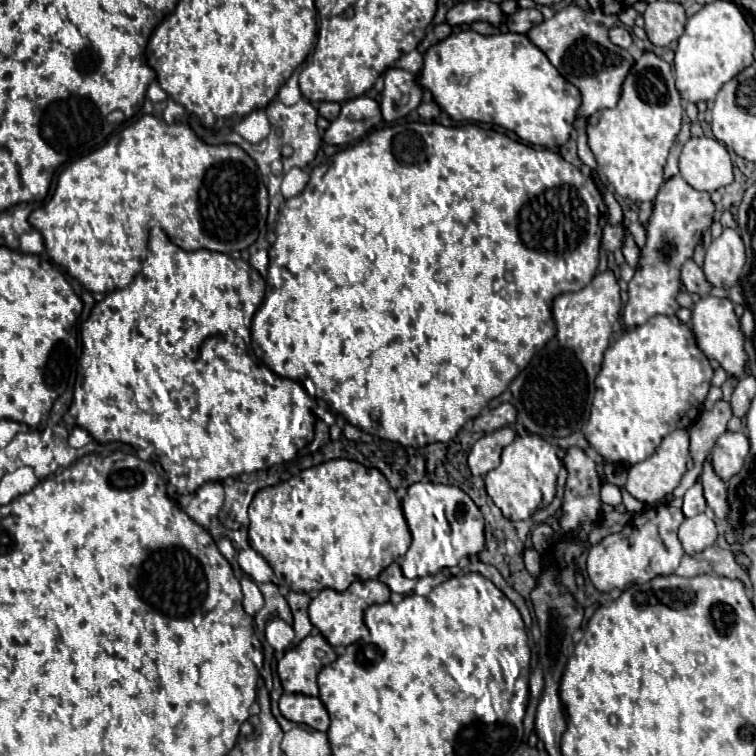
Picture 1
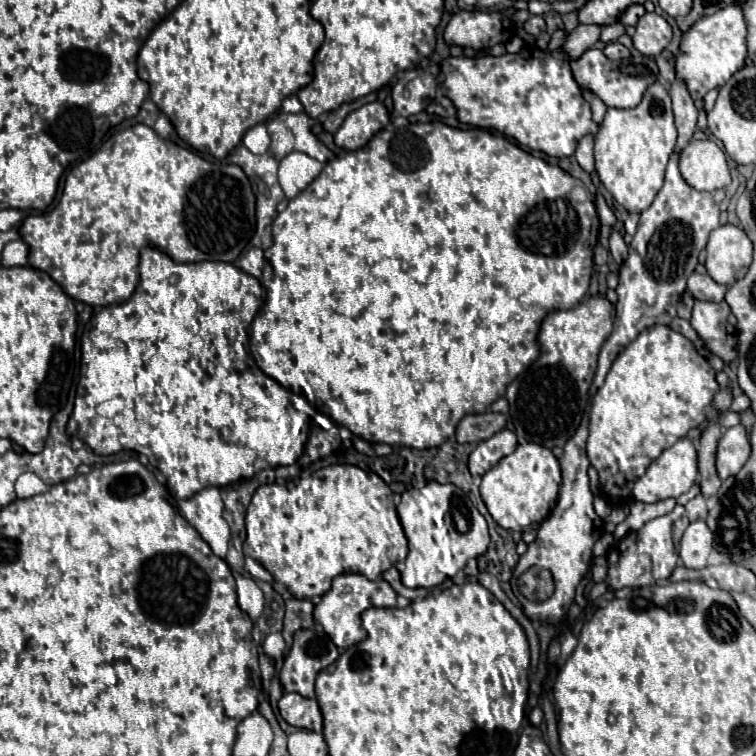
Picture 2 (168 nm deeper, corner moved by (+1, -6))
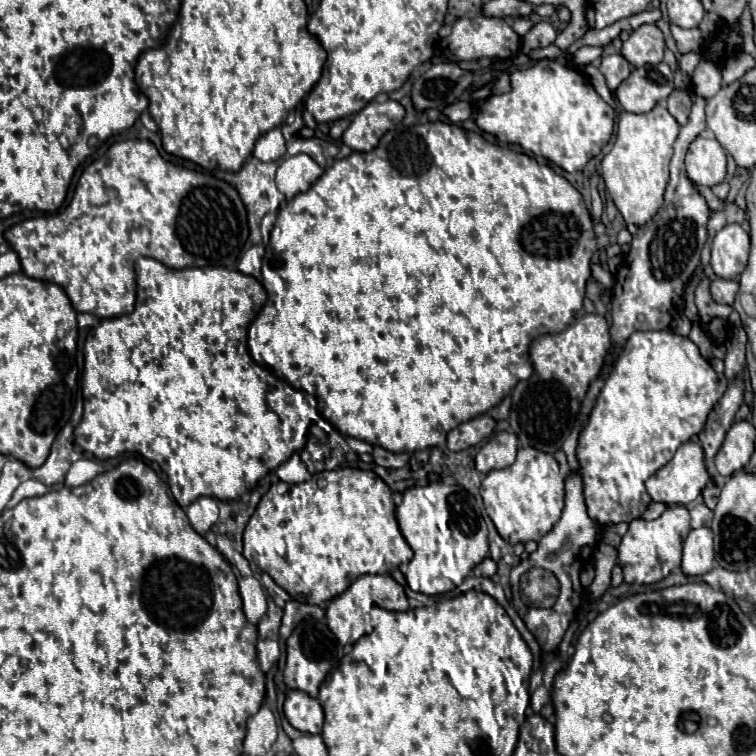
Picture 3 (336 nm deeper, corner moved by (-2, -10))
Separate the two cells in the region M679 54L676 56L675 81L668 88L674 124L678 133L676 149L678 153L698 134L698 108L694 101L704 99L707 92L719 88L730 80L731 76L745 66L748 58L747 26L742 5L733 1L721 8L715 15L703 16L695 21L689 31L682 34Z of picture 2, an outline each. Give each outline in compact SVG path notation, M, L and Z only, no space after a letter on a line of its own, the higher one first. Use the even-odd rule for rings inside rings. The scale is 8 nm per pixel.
M735 1L715 12L715 15L699 18L682 37L679 54L676 56L676 78L687 84L693 101L704 99L707 92L726 84L735 72L746 65L747 26L742 5Z
M675 77L668 91L672 102L674 124L678 133L675 151L680 153L698 134L698 108L694 106L691 93L683 80Z

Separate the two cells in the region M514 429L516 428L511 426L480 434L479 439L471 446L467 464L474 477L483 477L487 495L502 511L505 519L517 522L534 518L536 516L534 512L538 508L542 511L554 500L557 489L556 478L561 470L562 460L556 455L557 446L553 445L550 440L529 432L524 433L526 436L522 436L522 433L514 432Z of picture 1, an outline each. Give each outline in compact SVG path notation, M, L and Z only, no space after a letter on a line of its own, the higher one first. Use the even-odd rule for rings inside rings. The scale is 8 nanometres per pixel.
M514 426L499 428L494 432L480 434L468 453L467 464L474 477L485 477L501 462L502 450L519 434Z
M519 433L511 444L503 448L499 466L483 477L493 504L502 511L505 519L513 522L534 518L538 508L542 511L549 506L556 494L556 478L562 465L562 460L556 455L558 448L550 440L534 433L524 434L526 436Z

